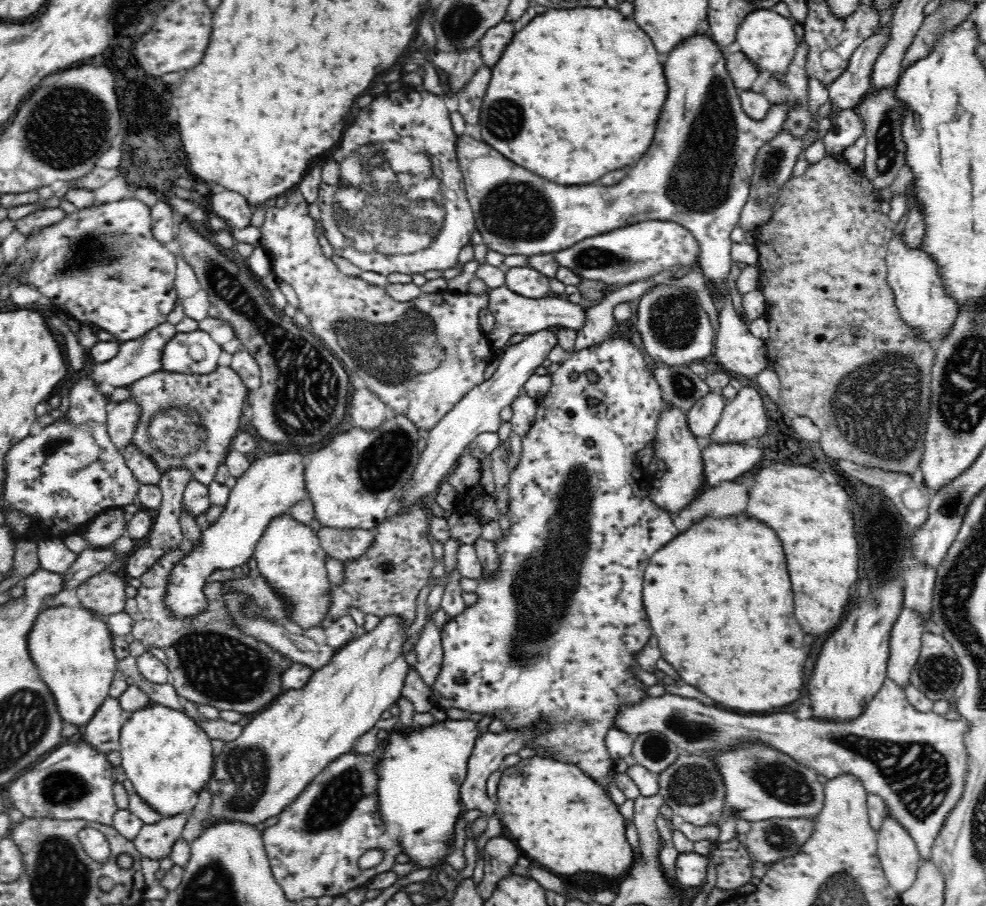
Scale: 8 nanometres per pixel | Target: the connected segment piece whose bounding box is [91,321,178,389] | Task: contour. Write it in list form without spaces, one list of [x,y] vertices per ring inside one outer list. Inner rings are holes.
[[[166,321],[164,324],[156,326],[148,331],[144,336],[137,337],[136,340],[129,340],[121,343],[118,354],[108,362],[97,363],[91,372],[92,379],[98,382],[101,389],[111,389],[114,387],[126,387],[150,373],[159,371],[162,366],[162,353],[164,347],[174,336],[176,336],[176,327],[174,324]]]

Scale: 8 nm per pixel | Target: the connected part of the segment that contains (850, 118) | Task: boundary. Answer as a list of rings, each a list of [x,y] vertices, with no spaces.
[[[842,109],[835,118],[834,126],[823,136],[826,154],[842,156],[846,147],[854,144],[865,134],[861,116],[853,109]]]

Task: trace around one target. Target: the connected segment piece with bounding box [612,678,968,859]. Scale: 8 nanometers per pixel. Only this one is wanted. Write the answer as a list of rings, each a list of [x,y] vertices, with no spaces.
[[[890,678],[883,682],[882,688],[859,717],[843,723],[820,721],[812,716],[796,720],[792,714],[738,716],[732,712],[718,710],[714,706],[704,706],[696,699],[664,693],[660,697],[644,696],[635,702],[618,706],[612,727],[628,734],[662,733],[680,749],[702,750],[704,753],[714,748],[730,748],[732,744],[740,744],[744,740],[761,740],[830,780],[840,775],[854,775],[866,789],[866,794],[878,795],[888,808],[888,816],[910,833],[921,859],[931,859],[931,848],[936,836],[944,826],[948,812],[956,806],[964,792],[966,747],[962,736],[968,732],[968,721],[946,720],[933,711],[922,713],[914,709],[905,692]]]

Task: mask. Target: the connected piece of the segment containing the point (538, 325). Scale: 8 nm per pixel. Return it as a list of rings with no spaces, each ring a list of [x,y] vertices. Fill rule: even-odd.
[[[506,285],[489,291],[486,311],[492,313],[495,319],[493,329],[488,334],[492,351],[498,351],[506,344],[508,345],[508,340],[516,333],[529,335],[549,327],[566,327],[578,331],[586,322],[584,309],[580,305],[568,301],[566,296],[526,298],[512,292]]]

